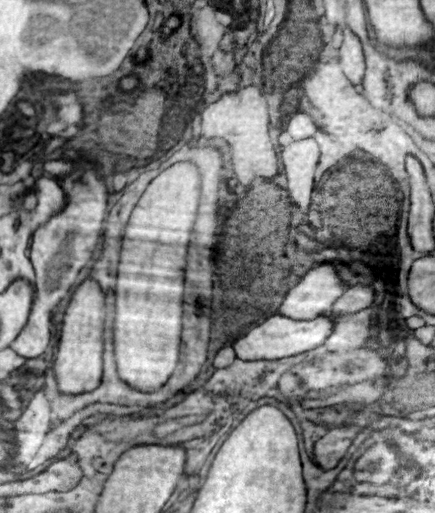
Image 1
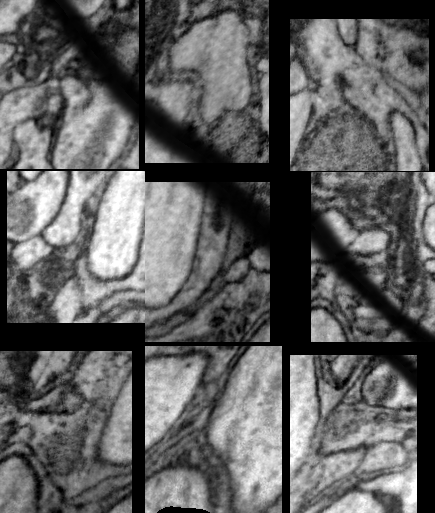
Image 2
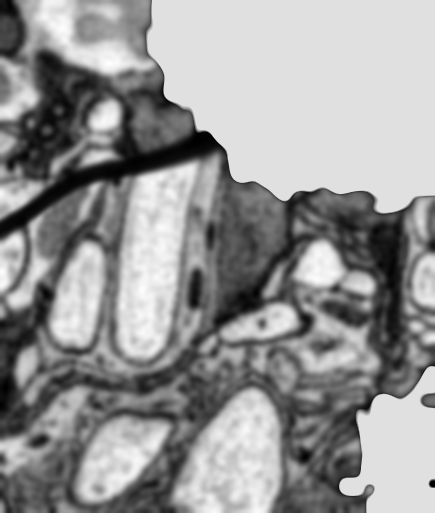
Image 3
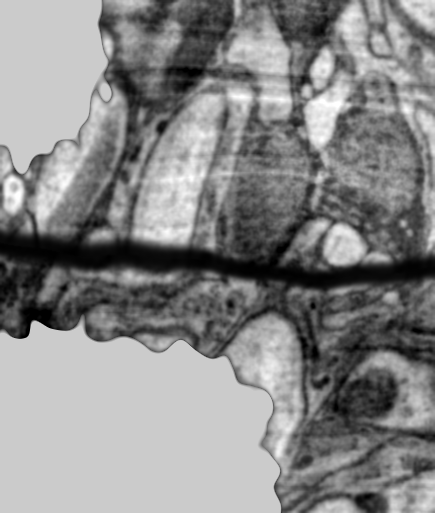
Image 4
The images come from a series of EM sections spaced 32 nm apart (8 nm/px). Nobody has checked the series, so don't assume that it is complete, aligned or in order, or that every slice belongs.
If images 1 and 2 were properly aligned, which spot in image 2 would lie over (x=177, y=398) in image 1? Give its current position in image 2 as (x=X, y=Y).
(x=185, y=317)

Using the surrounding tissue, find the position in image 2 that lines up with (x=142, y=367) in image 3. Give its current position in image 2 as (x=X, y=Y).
(x=159, y=305)

